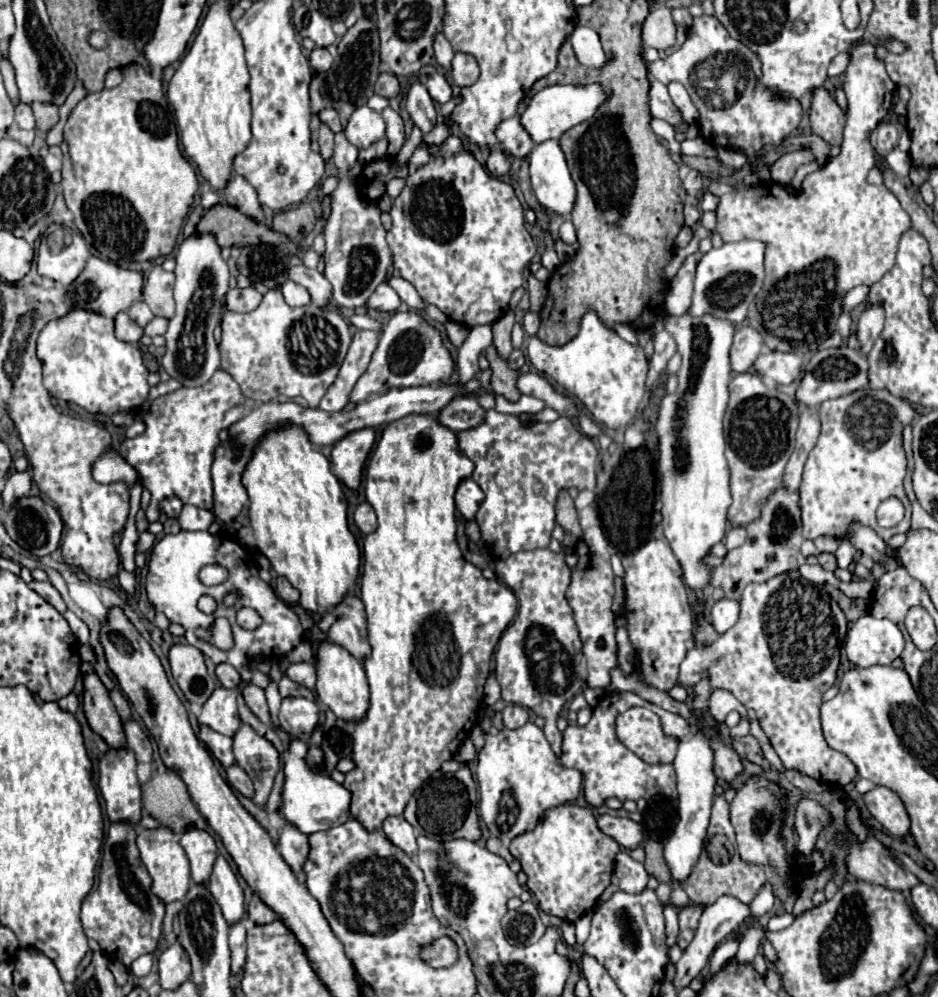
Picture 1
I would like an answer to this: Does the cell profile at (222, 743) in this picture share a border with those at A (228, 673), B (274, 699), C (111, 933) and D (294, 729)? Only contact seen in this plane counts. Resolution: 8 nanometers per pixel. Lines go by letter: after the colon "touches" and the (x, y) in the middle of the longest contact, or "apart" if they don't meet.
A: apart
B: apart
C: apart
D: apart

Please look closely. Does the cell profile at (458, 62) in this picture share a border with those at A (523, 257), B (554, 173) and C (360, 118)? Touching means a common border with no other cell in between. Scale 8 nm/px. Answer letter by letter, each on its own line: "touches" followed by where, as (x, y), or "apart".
A: apart
B: apart
C: apart

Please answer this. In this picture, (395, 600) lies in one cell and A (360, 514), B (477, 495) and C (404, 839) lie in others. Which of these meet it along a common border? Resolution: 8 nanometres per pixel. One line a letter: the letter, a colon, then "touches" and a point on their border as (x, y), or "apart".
A: touches (375, 514)
B: touches (455, 493)
C: touches (386, 818)

